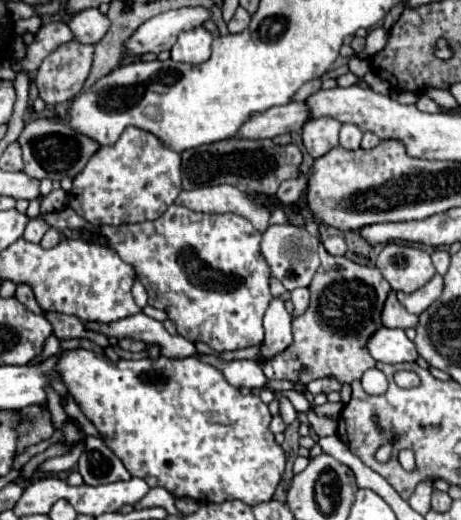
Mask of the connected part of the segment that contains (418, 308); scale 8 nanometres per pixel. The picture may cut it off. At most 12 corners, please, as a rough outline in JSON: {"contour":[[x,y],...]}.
{"contour":[[436,274],[412,294],[398,292],[410,314],[422,314],[440,294],[442,276]]}

